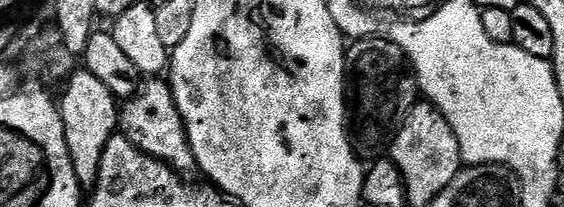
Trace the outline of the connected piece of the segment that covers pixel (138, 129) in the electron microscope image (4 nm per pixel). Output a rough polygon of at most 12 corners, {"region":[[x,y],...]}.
{"region":[[142,82],[119,127],[178,173],[194,166],[172,86]]}

